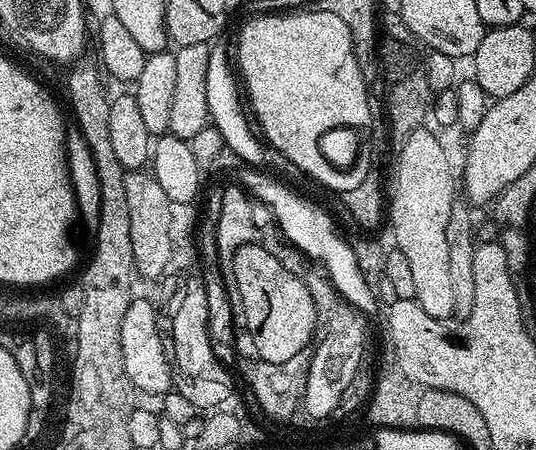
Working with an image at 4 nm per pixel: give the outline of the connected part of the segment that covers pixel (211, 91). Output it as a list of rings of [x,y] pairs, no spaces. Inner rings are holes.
[[[218,37],[211,43],[208,60],[208,73],[206,81],[206,99],[208,100],[208,115],[211,125],[217,128],[224,138],[226,146],[236,152],[242,162],[255,169],[274,166],[280,162],[280,155],[274,147],[267,146],[254,136],[248,120],[239,104],[242,92],[237,75],[234,73],[232,60],[228,58],[228,46],[225,37]],[[234,73],[234,75],[232,74]]]

